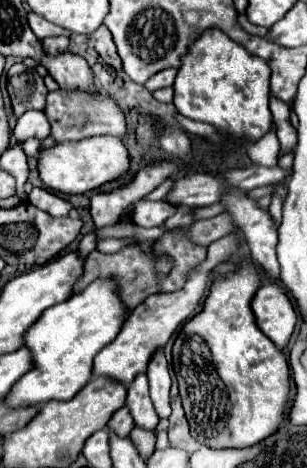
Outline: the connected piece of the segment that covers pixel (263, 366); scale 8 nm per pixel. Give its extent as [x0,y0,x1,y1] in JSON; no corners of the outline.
[173,262,289,448]

